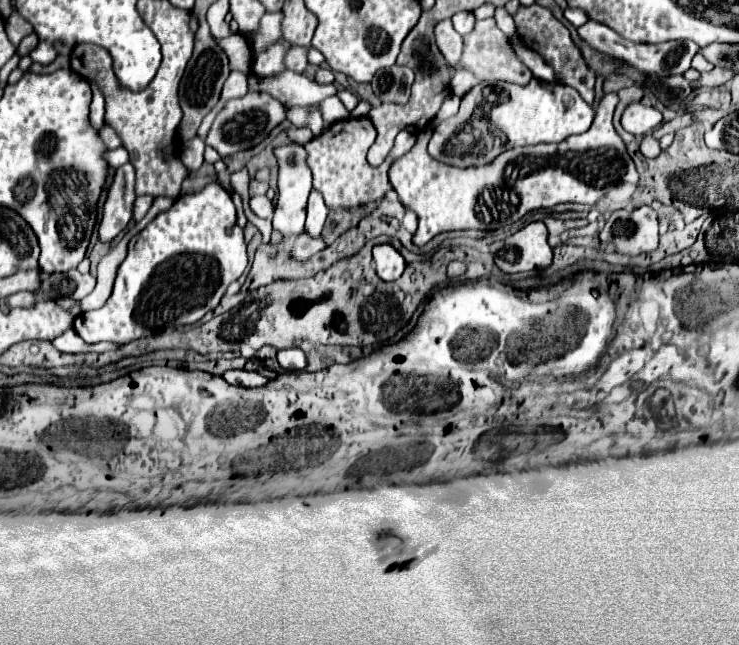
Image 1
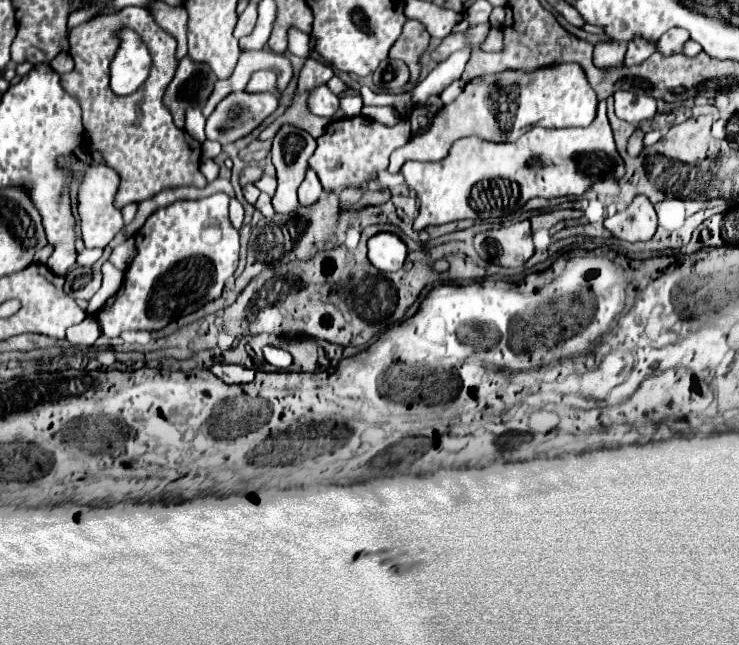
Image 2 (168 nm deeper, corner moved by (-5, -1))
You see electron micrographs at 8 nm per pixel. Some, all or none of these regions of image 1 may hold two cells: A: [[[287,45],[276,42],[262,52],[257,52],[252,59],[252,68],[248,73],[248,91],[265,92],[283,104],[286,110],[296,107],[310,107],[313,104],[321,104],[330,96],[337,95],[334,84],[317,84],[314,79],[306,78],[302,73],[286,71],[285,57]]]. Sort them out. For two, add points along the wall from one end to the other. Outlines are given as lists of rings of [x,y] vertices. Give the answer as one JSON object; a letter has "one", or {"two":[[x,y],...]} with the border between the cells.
{"A":{"two":[[251,71],[264,76],[285,71]]}}

